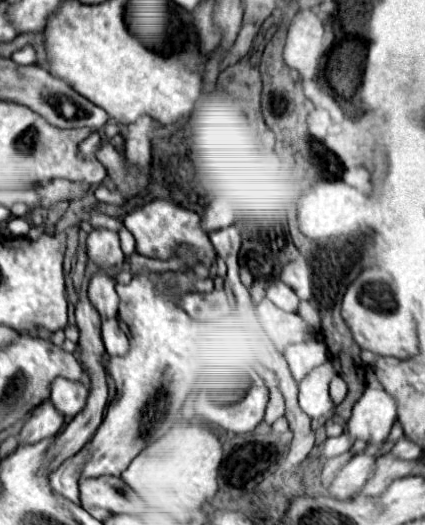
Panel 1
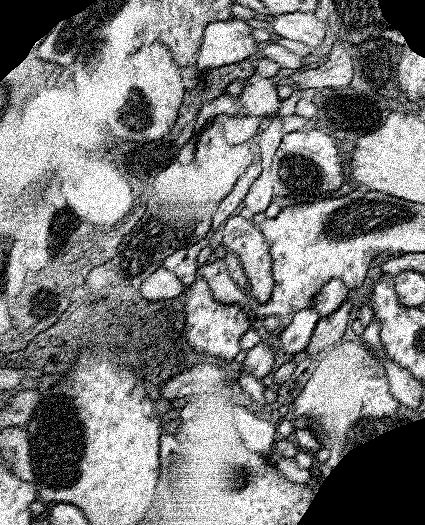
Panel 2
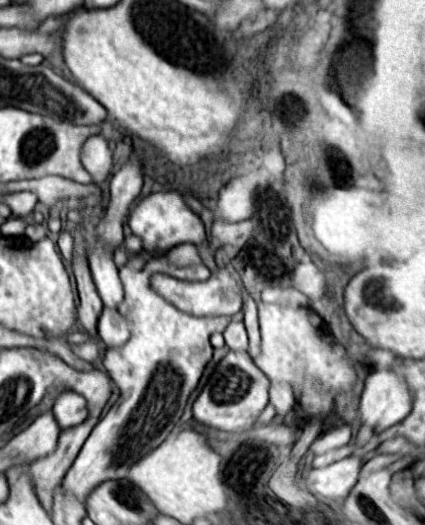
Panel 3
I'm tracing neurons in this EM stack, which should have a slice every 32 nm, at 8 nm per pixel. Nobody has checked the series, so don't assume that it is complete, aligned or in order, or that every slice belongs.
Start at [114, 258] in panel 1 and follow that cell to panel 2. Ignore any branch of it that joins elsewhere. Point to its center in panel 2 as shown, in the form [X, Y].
[260, 361]

